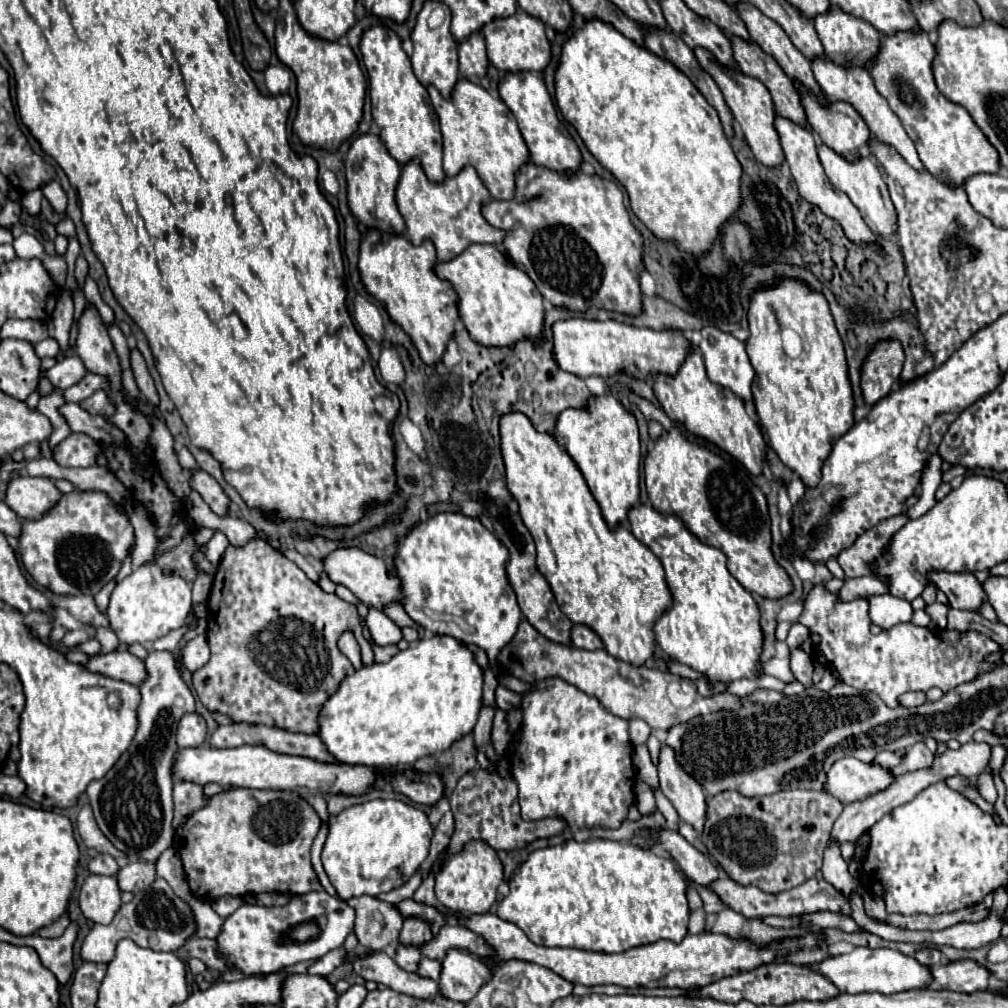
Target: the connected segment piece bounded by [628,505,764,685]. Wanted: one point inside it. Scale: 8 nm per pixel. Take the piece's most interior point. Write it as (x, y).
(713, 627)

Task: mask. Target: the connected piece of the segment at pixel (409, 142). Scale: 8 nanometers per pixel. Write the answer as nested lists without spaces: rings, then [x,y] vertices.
[[[370,27],[360,43],[360,51],[364,55],[364,65],[368,71],[368,79],[370,79],[370,99],[372,99],[372,117],[374,123],[380,129],[380,139],[384,141],[388,153],[400,163],[406,165],[408,161],[416,159],[420,161],[420,167],[424,169],[426,177],[430,181],[444,181],[444,171],[442,171],[442,135],[440,135],[440,123],[438,123],[438,115],[430,103],[428,91],[424,85],[420,85],[420,81],[416,79],[410,59],[402,49],[400,37],[394,31],[388,31],[386,27]]]

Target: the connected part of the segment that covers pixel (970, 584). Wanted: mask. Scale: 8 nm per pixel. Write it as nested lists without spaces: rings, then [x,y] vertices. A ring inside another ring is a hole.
[[[930,573],[928,579],[946,593],[954,609],[978,611],[986,603],[982,583],[972,573]]]

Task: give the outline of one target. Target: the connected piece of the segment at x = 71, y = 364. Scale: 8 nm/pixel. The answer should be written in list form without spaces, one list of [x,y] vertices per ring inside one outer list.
[[[68,353],[60,363],[48,369],[48,381],[62,391],[76,385],[84,375],[86,375],[86,367],[76,353]]]

